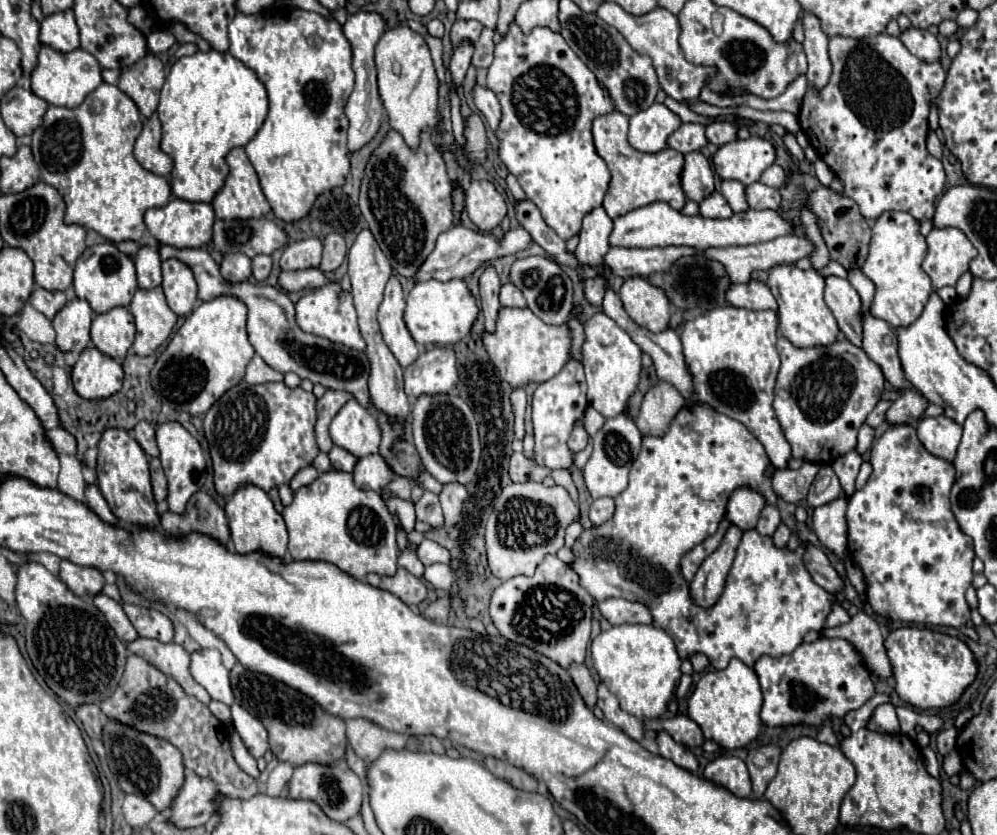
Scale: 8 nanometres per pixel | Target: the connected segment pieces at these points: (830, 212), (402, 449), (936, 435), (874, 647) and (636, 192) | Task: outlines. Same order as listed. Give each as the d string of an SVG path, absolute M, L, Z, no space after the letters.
M821 186L819 190L809 194L809 202L813 212L819 218L819 226L821 226L821 234L825 238L825 244L829 248L829 254L835 262L839 262L845 270L855 270L855 268L863 268L867 256L869 256L869 242L871 242L871 228L867 226L865 218L861 216L857 204L853 200L849 200L847 196L835 194L833 190Z
M377 412L377 420L379 420L379 426L381 426L381 432L383 432L383 440L381 440L381 448L379 448L379 454L385 458L385 462L395 470L397 476L405 476L409 480L413 480L421 468L421 462L419 462L419 456L413 448L413 442L409 440L403 440L403 442L397 442L395 436L403 434L403 426L399 424L389 424L387 418L383 414Z
M947 416L925 418L917 426L917 436L933 456L951 462L957 454L957 446L961 440L961 426Z
M857 614L847 624L839 626L835 630L823 628L821 636L849 640L863 654L863 658L869 664L873 674L877 674L879 678L893 676L893 668L891 668L891 662L889 662L889 656L885 650L885 636L879 630L879 624L875 620L871 620L869 616Z
M617 110L603 114L595 118L593 122L593 142L595 142L597 154L607 162L609 172L613 176L609 184L609 192L603 200L603 208L609 214L609 218L625 216L631 210L637 210L657 200L667 202L675 210L681 210L685 204L685 194L679 184L679 174L683 168L683 154L671 148L665 148L657 154L639 152L627 142L627 130L629 130L629 118Z

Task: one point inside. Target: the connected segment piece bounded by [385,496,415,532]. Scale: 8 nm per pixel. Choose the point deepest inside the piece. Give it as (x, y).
(403, 510)

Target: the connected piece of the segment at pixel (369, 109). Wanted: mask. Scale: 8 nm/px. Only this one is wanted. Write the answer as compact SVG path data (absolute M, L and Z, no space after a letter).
M359 12L347 18L347 22L343 24L343 32L347 36L347 40L353 46L353 72L355 72L355 90L347 100L347 108L345 114L349 118L349 152L359 150L361 146L365 146L379 130L381 124L381 116L384 114L384 107L379 98L379 90L377 90L377 70L375 70L374 50L377 40L381 38L385 30L385 24L381 20L379 14L367 14L367 12Z

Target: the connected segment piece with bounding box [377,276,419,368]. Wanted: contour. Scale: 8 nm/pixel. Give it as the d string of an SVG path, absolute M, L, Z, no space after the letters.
M391 276L385 286L385 298L379 306L377 320L387 348L393 352L401 368L407 368L417 360L419 348L403 322L403 310L405 310L405 298L401 284L395 276Z

